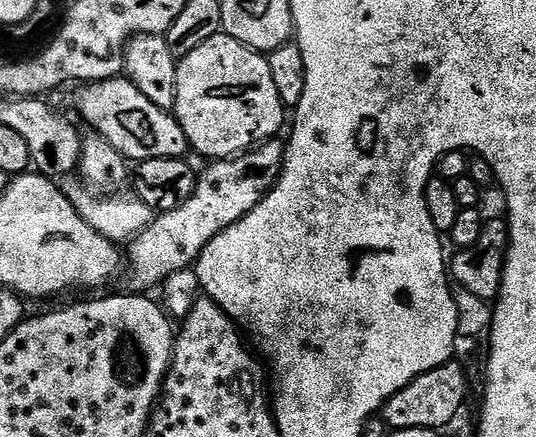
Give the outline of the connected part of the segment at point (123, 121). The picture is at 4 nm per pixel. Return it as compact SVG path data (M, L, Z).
M120 77L85 83L76 91L79 92L75 95L75 107L80 117L91 126L94 134L109 141L109 145L128 161L157 157L181 159L188 154L189 144L178 119L172 112L157 109L157 105L153 105L153 101L149 101L149 97L145 97L130 79Z

